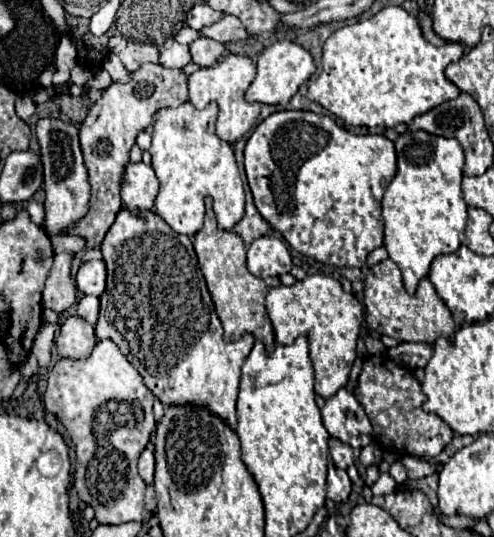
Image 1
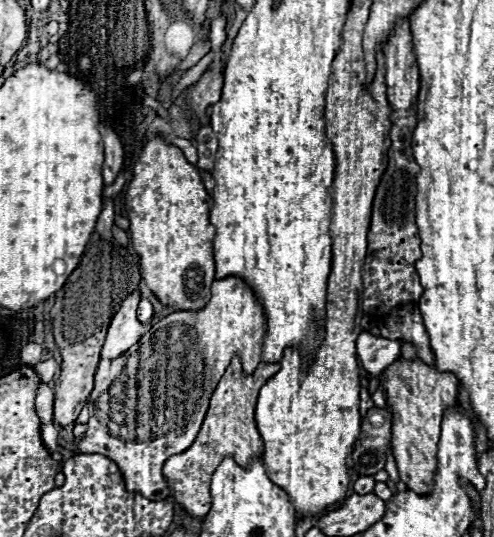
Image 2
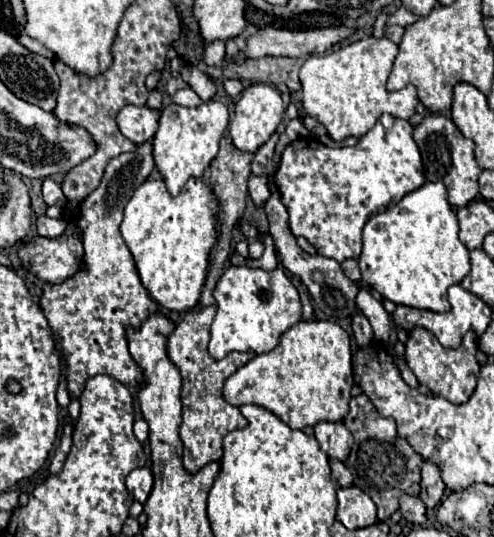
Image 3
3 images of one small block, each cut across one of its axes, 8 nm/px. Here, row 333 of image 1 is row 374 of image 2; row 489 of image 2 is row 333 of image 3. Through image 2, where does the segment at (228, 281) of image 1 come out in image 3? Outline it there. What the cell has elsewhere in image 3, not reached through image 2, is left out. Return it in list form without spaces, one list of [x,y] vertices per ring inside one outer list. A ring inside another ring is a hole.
[[[206,306],[200,310],[188,312],[182,322],[168,336],[168,358],[176,364],[182,374],[182,424],[180,424],[180,440],[184,444],[184,468],[188,472],[198,472],[208,462],[222,458],[222,438],[238,428],[244,428],[248,420],[242,416],[238,406],[232,406],[222,396],[222,386],[228,376],[232,376],[240,366],[244,366],[254,352],[230,352],[222,360],[214,360],[208,354],[210,342],[210,324],[214,320],[216,308]]]

